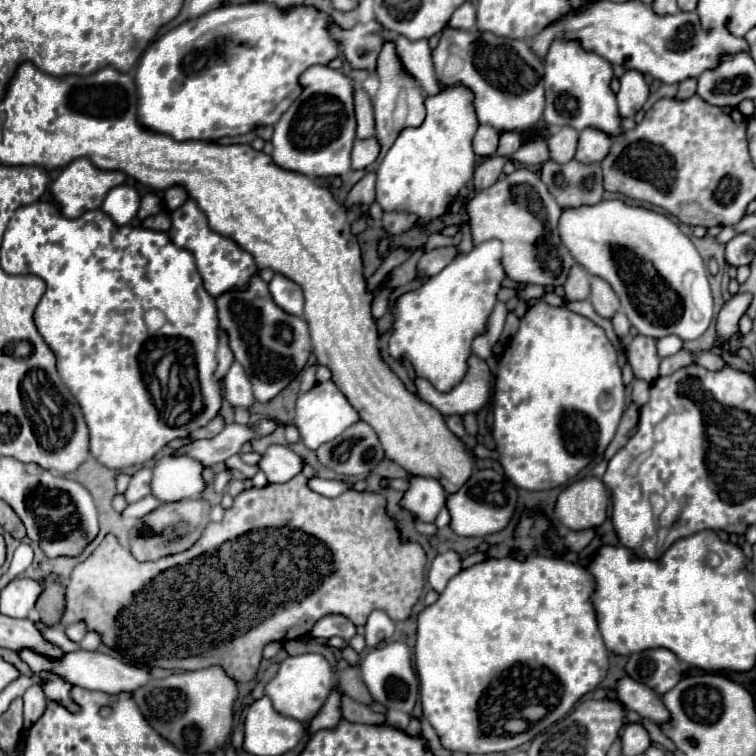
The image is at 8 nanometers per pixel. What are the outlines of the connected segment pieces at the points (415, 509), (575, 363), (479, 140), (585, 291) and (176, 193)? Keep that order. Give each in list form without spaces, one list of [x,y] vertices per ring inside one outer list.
[[[410,477],[410,485],[404,491],[402,507],[408,509],[418,521],[434,523],[440,509],[446,505],[446,491],[436,479]]]
[[[544,301],[528,307],[518,333],[500,359],[494,387],[494,439],[506,477],[528,491],[568,483],[578,471],[600,459],[612,441],[626,407],[624,389],[618,353],[604,329],[566,307],[552,307]]]
[[[480,125],[474,137],[474,153],[480,157],[490,157],[496,153],[496,137],[500,131],[492,129],[490,125]]]
[[[580,265],[572,267],[572,273],[568,275],[568,281],[564,283],[564,291],[566,291],[568,301],[584,301],[584,299],[588,299],[590,281],[588,281],[588,273]]]
[[[180,185],[168,187],[168,189],[164,191],[164,201],[166,201],[166,207],[168,207],[170,211],[178,209],[186,199],[188,199],[188,193],[186,193],[184,187],[180,187]]]

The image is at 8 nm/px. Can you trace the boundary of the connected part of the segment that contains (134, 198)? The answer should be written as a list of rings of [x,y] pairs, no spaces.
[[[118,185],[118,187],[110,189],[102,203],[102,211],[108,213],[108,217],[116,225],[130,223],[138,211],[138,207],[140,207],[140,195],[134,187],[128,187],[128,185]]]

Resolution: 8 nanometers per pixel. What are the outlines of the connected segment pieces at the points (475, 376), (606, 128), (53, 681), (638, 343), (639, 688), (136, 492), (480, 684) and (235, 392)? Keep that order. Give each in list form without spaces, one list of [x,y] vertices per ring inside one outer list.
[[[472,355],[468,359],[468,373],[448,393],[438,393],[432,383],[426,379],[416,381],[416,389],[420,399],[436,407],[444,417],[448,415],[466,415],[466,413],[478,413],[490,399],[490,387],[492,387],[492,373],[484,359]]]
[[[554,41],[546,57],[546,109],[544,121],[550,127],[594,127],[608,135],[622,129],[622,117],[616,109],[616,94],[610,89],[612,65],[596,53],[584,53],[576,41]]]
[[[40,671],[38,677],[42,681],[42,689],[44,689],[44,695],[46,695],[48,701],[58,703],[58,705],[66,707],[72,713],[78,713],[80,711],[80,707],[74,703],[72,695],[70,695],[72,683],[68,683],[60,675],[56,675],[54,671]]]
[[[636,335],[628,345],[628,363],[632,365],[634,377],[652,383],[658,377],[660,357],[656,353],[656,341],[652,337]]]
[[[624,677],[620,679],[616,691],[618,691],[618,701],[628,711],[636,711],[640,717],[656,721],[656,725],[670,721],[670,711],[664,707],[662,699],[656,693],[652,693],[652,689],[648,689],[646,685],[640,685],[638,681]]]
[[[140,469],[132,475],[132,481],[130,481],[130,487],[126,489],[124,497],[128,503],[136,503],[140,501],[142,497],[150,495],[150,479],[152,479],[152,469]]]
[[[530,555],[526,559],[514,559],[514,557],[504,557],[504,559],[486,559],[470,569],[462,569],[456,577],[452,577],[446,585],[446,589],[440,593],[440,599],[426,607],[418,615],[418,639],[414,647],[416,655],[416,669],[418,669],[418,679],[420,679],[420,699],[422,699],[422,711],[424,717],[430,721],[430,725],[436,729],[440,743],[444,749],[450,751],[460,751],[464,755],[484,755],[484,753],[498,753],[498,751],[512,751],[544,729],[548,729],[552,723],[562,719],[574,703],[584,697],[586,693],[594,691],[600,681],[608,673],[608,651],[604,647],[602,635],[596,625],[596,611],[592,605],[592,593],[596,589],[594,577],[588,573],[586,567],[546,555]]]
[[[238,361],[232,363],[230,371],[222,381],[222,395],[224,401],[228,401],[232,407],[242,407],[242,409],[250,409],[256,401],[252,393],[252,385]]]

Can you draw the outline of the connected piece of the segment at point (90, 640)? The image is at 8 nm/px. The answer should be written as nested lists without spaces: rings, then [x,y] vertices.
[[[88,631],[86,637],[80,641],[80,647],[86,651],[98,651],[100,645],[102,645],[102,637],[96,631]]]

